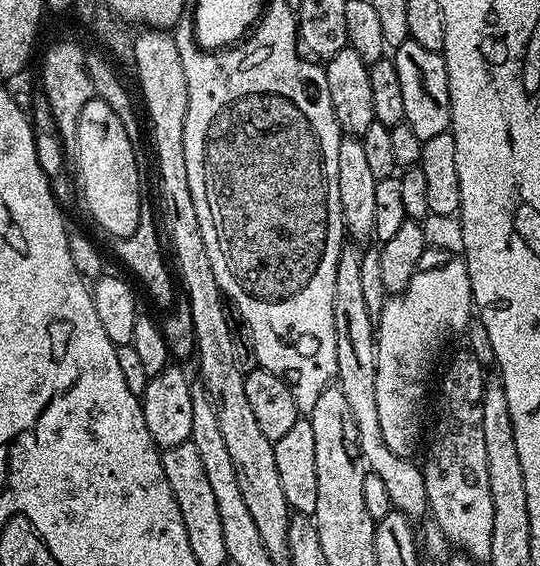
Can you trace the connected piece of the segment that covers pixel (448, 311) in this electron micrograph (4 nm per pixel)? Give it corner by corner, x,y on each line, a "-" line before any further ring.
427,248
424,256
420,256
418,270
401,294
387,297
382,315
376,319
376,409
384,441
396,456
413,455
418,446
418,437
422,434
418,405
426,394
434,353
445,344
449,334
458,334
461,330
463,333
469,327
475,310
465,261
433,248

